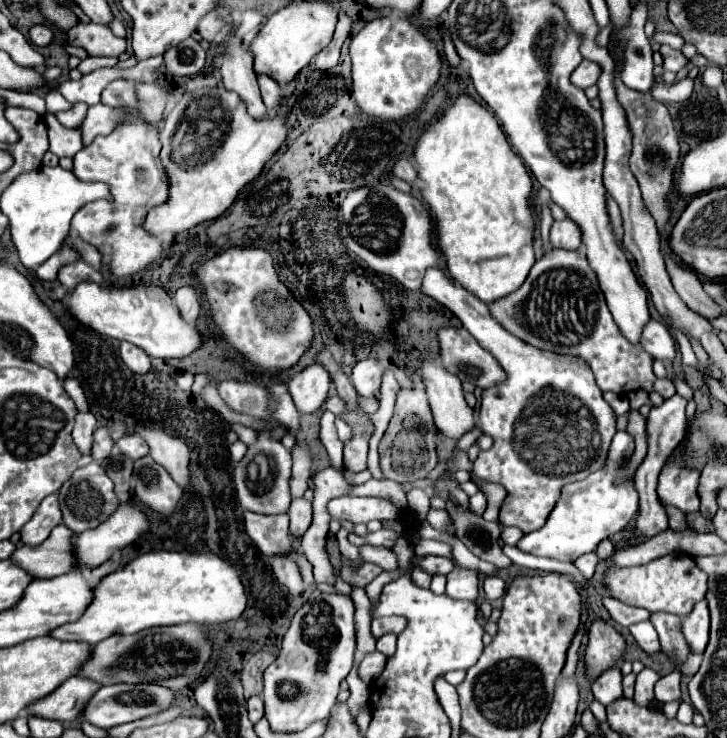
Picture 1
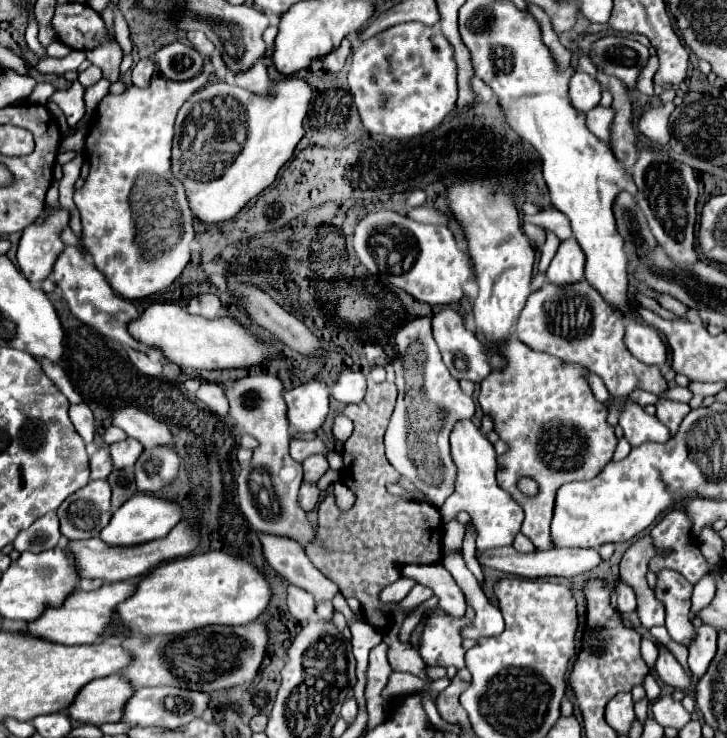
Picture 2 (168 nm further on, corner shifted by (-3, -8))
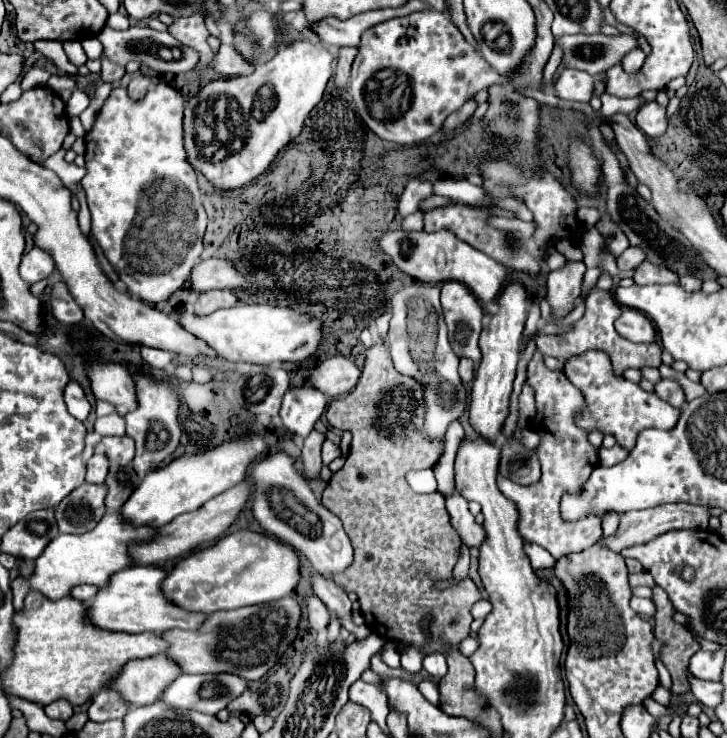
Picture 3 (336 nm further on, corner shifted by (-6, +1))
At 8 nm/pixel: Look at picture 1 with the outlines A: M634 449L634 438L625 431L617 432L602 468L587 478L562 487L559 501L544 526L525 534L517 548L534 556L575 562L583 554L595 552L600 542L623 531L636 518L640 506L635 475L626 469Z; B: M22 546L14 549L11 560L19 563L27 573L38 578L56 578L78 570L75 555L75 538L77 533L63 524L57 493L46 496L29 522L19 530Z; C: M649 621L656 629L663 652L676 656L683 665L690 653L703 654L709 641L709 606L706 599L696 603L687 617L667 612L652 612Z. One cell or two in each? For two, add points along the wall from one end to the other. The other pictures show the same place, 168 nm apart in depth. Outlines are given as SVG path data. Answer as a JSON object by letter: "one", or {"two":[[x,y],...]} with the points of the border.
{"A":"one","B":{"two":[[62,523],[59,523],[40,543],[36,545],[24,544]]},"C":{"two":[[682,618],[680,620],[681,634],[690,652]]}}

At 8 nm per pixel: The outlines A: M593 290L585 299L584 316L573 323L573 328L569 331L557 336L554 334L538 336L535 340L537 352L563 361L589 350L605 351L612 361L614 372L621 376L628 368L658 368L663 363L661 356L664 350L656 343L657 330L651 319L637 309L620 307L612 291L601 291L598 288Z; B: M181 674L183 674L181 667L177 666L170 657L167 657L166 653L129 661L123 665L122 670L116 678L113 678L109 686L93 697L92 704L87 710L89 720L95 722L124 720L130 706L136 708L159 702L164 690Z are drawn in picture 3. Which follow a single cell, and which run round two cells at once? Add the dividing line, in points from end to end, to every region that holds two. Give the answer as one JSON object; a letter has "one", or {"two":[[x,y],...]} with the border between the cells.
{"A":{"two":[[620,307],[614,322],[615,330],[620,335],[638,343],[651,343],[654,339]]},"B":{"two":[[108,687],[111,687],[131,705]]}}

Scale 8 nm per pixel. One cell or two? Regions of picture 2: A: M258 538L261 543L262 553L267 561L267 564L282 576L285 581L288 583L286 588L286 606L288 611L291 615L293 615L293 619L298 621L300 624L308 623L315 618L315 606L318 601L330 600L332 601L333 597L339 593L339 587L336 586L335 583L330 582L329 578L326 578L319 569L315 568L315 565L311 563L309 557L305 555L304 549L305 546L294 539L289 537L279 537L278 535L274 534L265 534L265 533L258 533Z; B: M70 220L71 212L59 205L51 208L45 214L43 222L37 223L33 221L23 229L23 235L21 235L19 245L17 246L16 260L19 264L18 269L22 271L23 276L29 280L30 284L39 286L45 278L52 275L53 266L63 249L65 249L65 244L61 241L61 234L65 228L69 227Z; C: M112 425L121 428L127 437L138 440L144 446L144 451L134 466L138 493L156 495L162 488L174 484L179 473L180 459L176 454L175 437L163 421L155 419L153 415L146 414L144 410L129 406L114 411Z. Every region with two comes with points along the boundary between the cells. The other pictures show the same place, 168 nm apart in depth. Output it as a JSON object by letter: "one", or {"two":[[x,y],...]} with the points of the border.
{"A":{"two":[[288,584],[298,585],[308,591],[317,601]]},"B":"one","C":{"two":[[144,449],[151,449],[154,446],[169,446],[175,449]]}}

